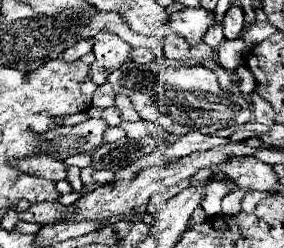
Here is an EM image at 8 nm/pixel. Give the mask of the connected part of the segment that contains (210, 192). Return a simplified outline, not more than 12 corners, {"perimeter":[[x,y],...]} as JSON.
{"perimeter":[[230,180],[208,183],[202,197],[206,215],[222,214],[222,199]]}

